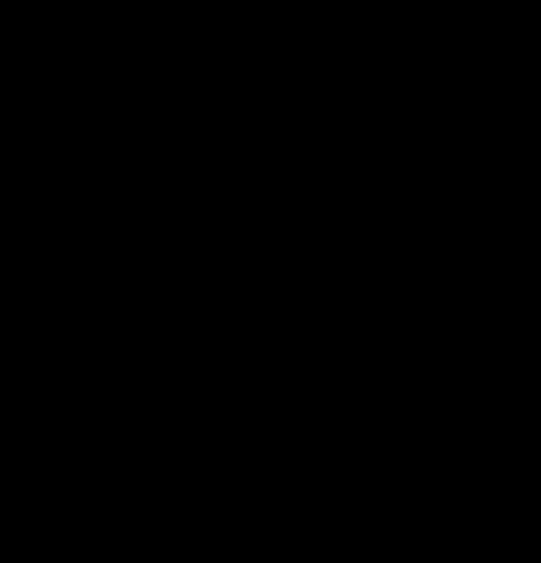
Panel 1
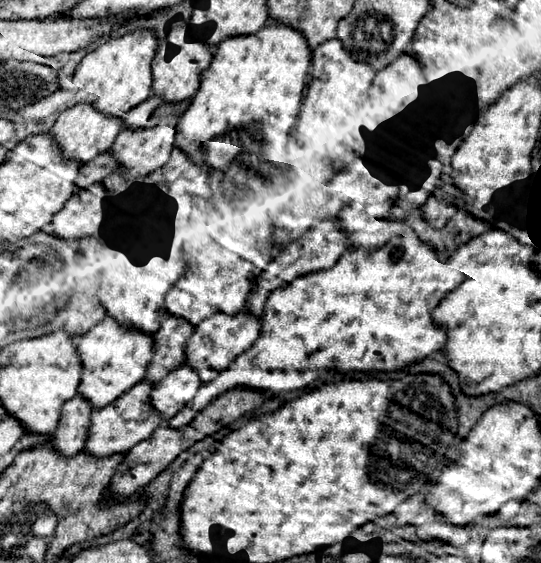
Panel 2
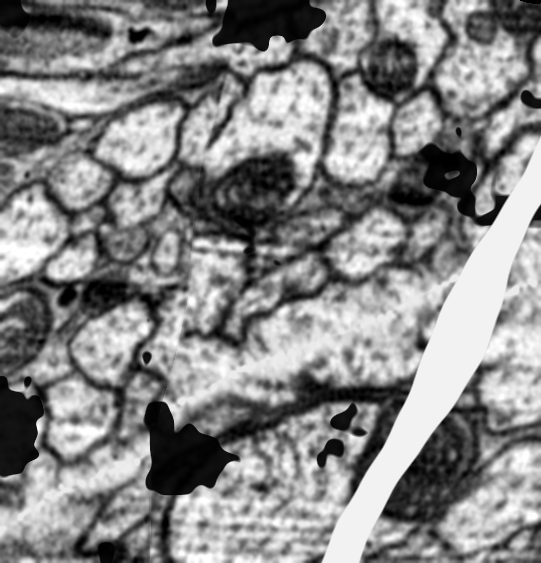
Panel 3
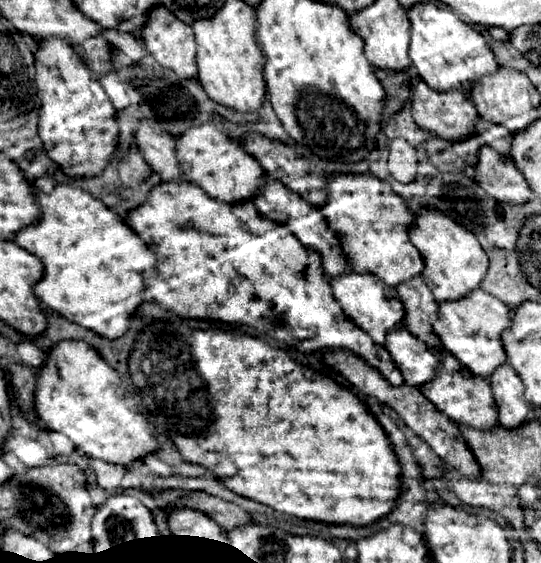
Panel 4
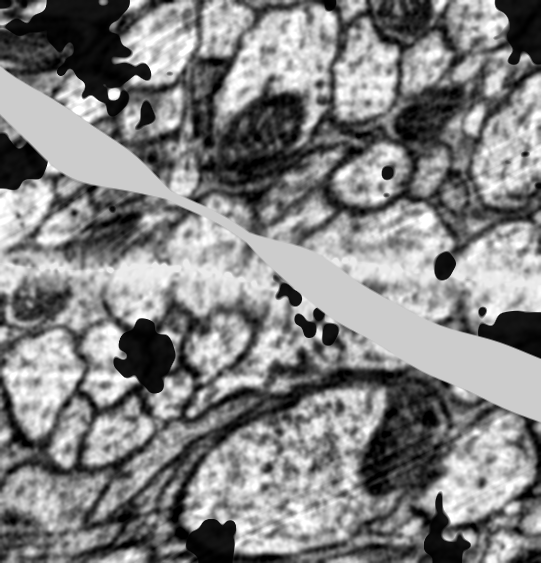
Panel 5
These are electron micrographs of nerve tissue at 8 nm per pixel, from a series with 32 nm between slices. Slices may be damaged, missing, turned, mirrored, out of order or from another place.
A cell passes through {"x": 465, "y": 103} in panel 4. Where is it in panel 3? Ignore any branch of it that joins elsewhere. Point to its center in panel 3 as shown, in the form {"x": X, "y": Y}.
{"x": 131, "y": 203}

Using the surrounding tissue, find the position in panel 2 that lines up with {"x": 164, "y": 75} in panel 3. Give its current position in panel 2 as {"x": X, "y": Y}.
{"x": 130, "y": 10}

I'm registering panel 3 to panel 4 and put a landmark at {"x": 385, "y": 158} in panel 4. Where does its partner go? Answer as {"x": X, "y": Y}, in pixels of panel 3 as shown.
{"x": 182, "y": 257}

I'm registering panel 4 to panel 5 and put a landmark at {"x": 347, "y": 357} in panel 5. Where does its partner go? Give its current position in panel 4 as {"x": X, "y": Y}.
{"x": 241, "y": 312}

